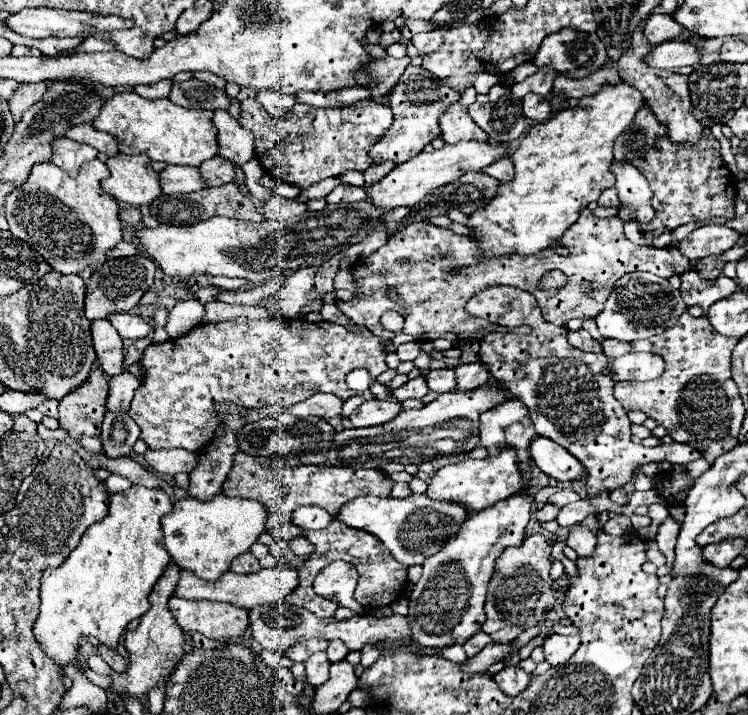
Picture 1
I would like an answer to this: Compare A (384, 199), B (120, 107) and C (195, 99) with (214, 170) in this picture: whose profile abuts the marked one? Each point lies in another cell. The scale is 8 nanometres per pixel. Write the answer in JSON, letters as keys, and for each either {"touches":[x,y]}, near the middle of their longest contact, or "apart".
{"A":"apart","B":{"touches":[207,159]},"C":"apart"}

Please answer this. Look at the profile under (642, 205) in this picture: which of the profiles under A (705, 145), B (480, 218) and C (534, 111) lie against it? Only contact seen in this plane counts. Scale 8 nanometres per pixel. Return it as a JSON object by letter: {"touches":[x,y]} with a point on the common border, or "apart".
{"A":{"touches":[651,197]},"B":{"touches":[613,174]},"C":"apart"}

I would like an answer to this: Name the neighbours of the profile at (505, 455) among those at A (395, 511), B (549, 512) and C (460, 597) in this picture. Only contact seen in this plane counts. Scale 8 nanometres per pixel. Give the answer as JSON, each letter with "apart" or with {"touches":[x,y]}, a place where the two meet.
{"A":{"touches":[448,501]},"B":"apart","C":{"touches":[498,502]}}

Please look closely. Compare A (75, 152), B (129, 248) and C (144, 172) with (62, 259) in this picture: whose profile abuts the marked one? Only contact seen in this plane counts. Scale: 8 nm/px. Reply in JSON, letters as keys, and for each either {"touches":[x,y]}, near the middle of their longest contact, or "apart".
{"A":{"touches":[67,172]},"B":{"touches":[112,248]},"C":{"touches":[103,179]}}

